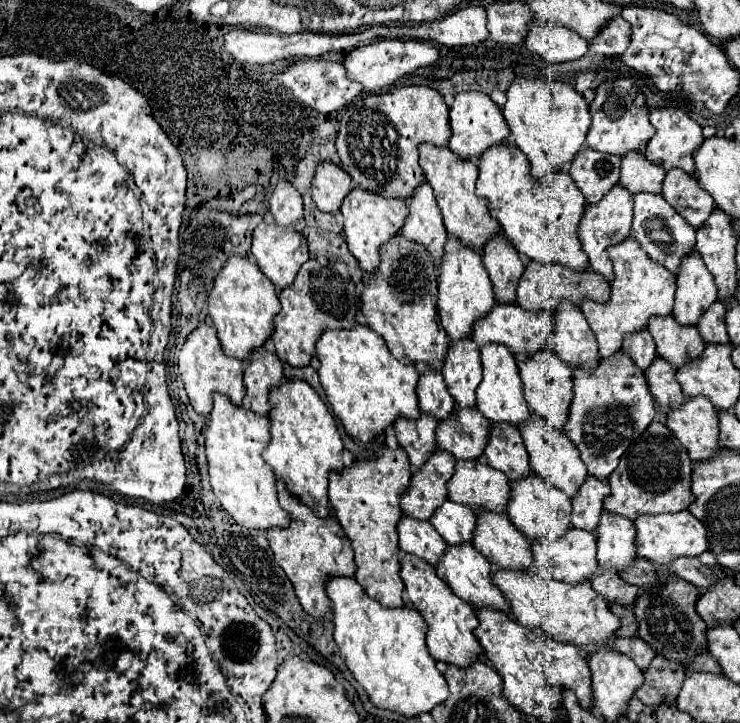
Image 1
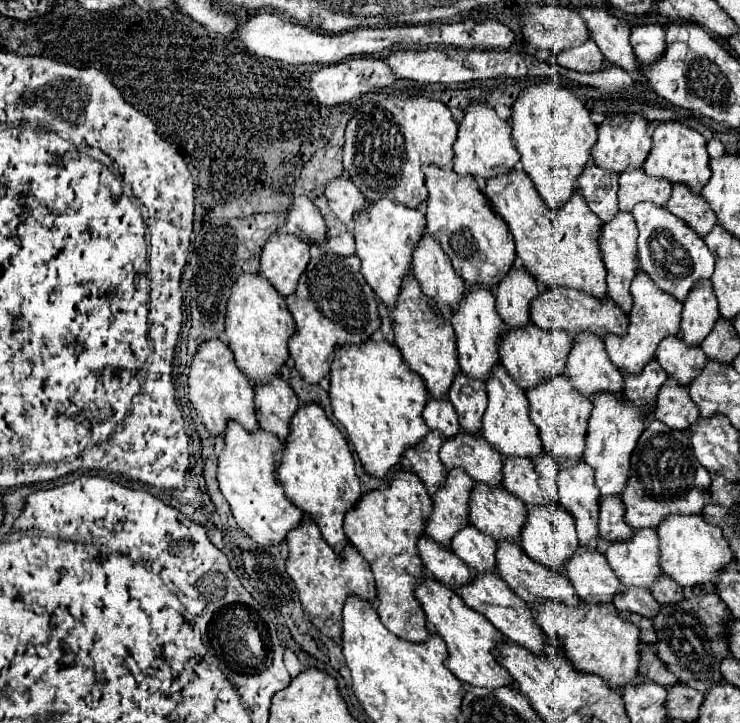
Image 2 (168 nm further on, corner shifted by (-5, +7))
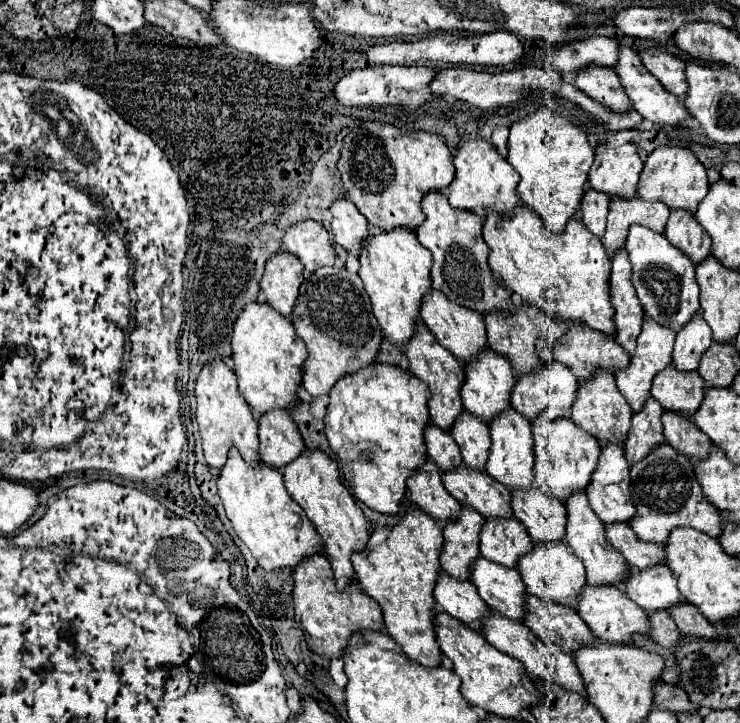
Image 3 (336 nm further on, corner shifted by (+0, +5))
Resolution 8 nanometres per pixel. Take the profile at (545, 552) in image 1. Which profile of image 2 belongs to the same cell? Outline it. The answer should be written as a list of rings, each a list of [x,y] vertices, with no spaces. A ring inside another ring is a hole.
[[[578,546],[576,558],[568,562],[566,576],[572,582],[576,596],[588,604],[612,604],[614,596],[624,592],[622,582],[616,578],[602,554]]]

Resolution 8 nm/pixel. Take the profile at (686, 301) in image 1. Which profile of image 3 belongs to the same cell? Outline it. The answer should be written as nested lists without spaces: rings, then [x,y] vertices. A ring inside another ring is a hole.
[[[699,312],[699,316],[695,316],[695,320],[691,320],[691,324],[687,324],[687,328],[683,328],[683,332],[677,334],[673,348],[675,368],[683,372],[697,370],[699,358],[711,346],[711,342],[713,342],[711,328],[703,320],[703,314]]]

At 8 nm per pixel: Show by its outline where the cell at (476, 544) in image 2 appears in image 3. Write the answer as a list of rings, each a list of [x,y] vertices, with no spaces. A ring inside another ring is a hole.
[[[479,556],[471,562],[469,580],[477,586],[479,596],[491,608],[515,620],[523,618],[525,584],[515,568],[495,564]]]

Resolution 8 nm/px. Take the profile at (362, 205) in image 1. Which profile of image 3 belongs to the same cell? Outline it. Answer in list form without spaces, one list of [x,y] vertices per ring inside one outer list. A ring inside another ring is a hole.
[[[395,228],[391,232],[381,230],[379,234],[367,236],[367,244],[363,244],[359,262],[359,276],[363,280],[365,292],[369,294],[373,314],[379,320],[383,334],[395,344],[409,340],[413,334],[413,324],[419,320],[421,298],[431,288],[431,252],[419,244],[415,230]]]

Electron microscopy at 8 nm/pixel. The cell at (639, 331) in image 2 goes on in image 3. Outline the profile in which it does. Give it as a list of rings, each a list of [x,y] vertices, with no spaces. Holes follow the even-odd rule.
[[[643,320],[643,330],[637,338],[637,350],[635,356],[631,356],[631,366],[623,368],[623,372],[615,372],[615,382],[619,392],[625,396],[625,400],[631,404],[633,412],[639,412],[639,408],[643,406],[643,402],[649,396],[649,388],[651,388],[651,380],[653,376],[663,370],[665,366],[671,364],[671,352],[673,352],[673,344],[675,344],[675,332],[671,332],[671,328],[661,328],[661,324],[655,324],[655,320]]]

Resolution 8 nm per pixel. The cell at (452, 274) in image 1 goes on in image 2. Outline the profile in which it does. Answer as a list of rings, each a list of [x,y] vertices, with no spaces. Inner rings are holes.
[[[470,290],[464,296],[464,302],[460,302],[460,306],[452,312],[450,322],[456,332],[460,372],[466,374],[468,378],[488,382],[494,366],[500,362],[498,344],[506,330],[502,318],[496,314],[496,308],[494,308],[494,294],[490,290]]]

